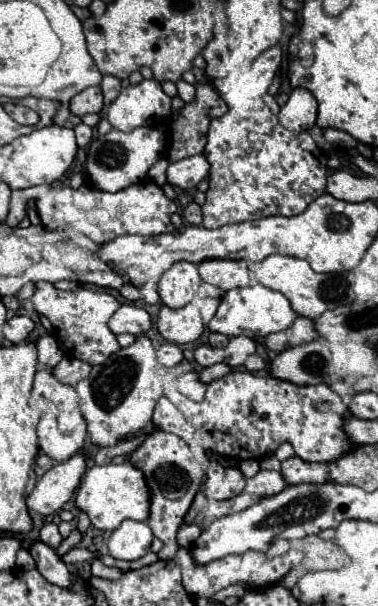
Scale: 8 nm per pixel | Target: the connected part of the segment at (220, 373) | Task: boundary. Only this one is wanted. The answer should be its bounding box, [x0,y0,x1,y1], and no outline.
[201,364,231,384]

